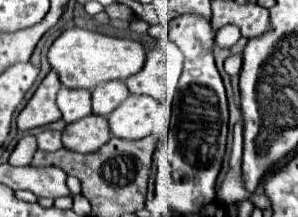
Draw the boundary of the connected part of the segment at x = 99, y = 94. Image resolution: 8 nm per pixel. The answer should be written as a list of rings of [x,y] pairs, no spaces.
[[[107,81],[99,87],[93,89],[91,93],[91,103],[93,103],[93,113],[107,117],[113,109],[117,109],[125,99],[129,97],[129,91],[123,81]]]

